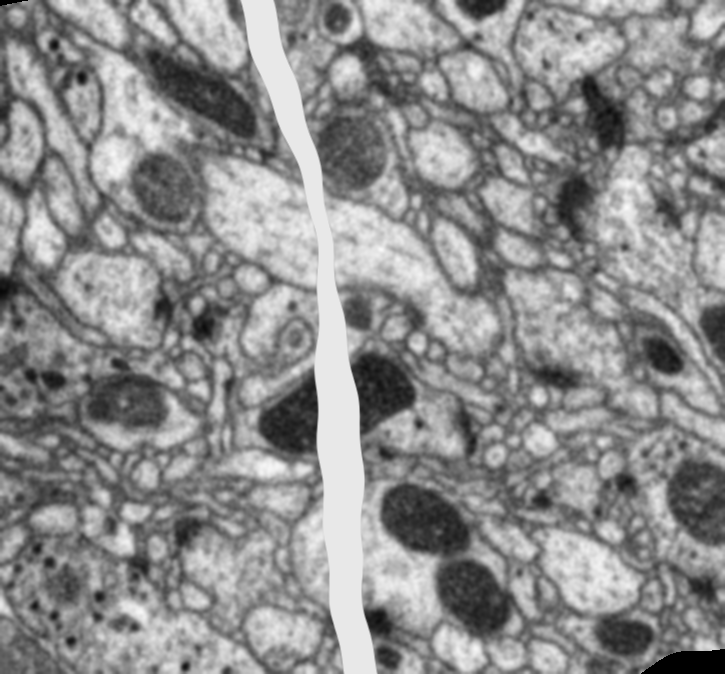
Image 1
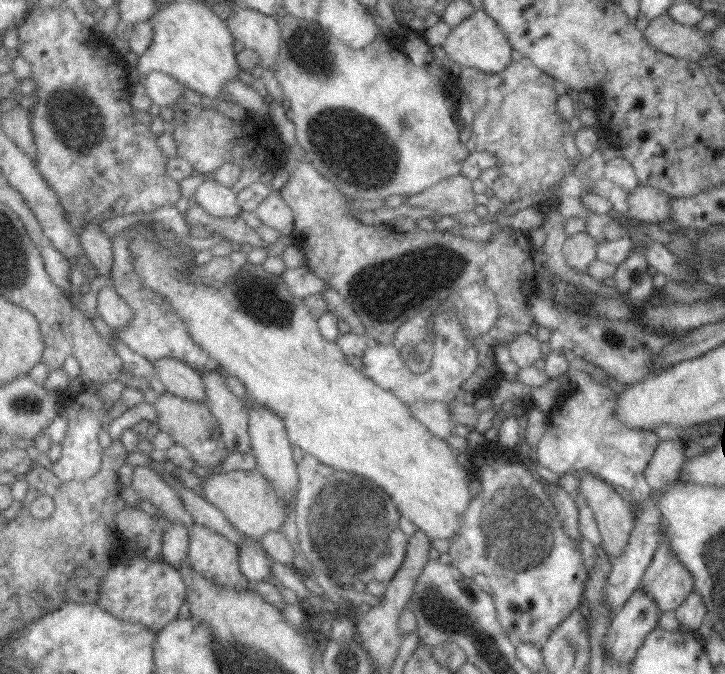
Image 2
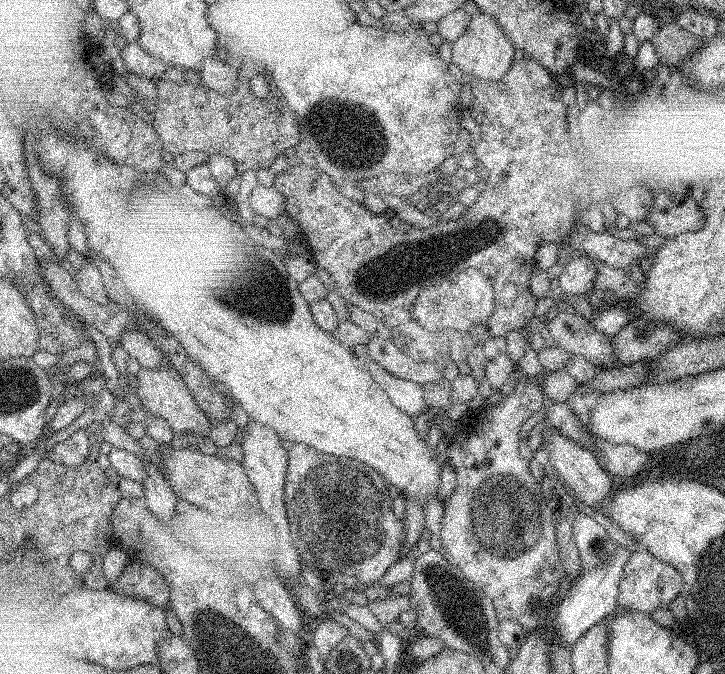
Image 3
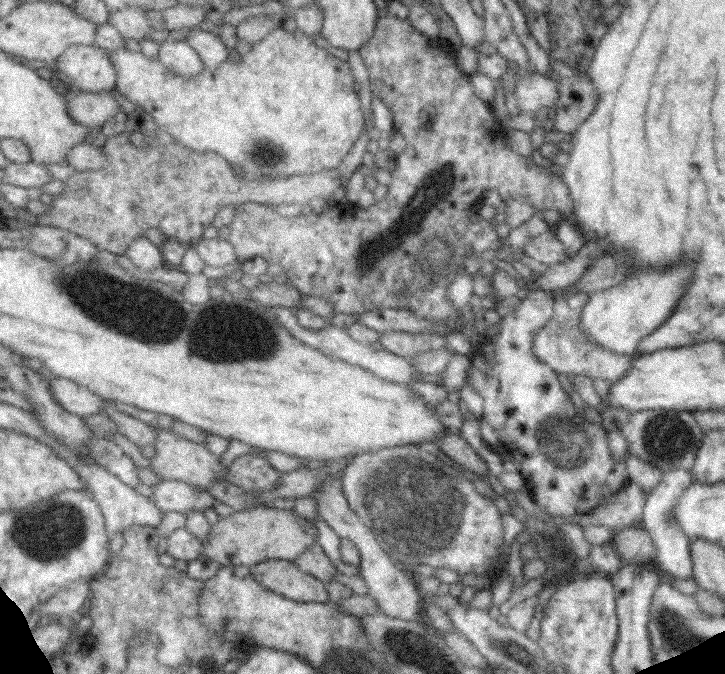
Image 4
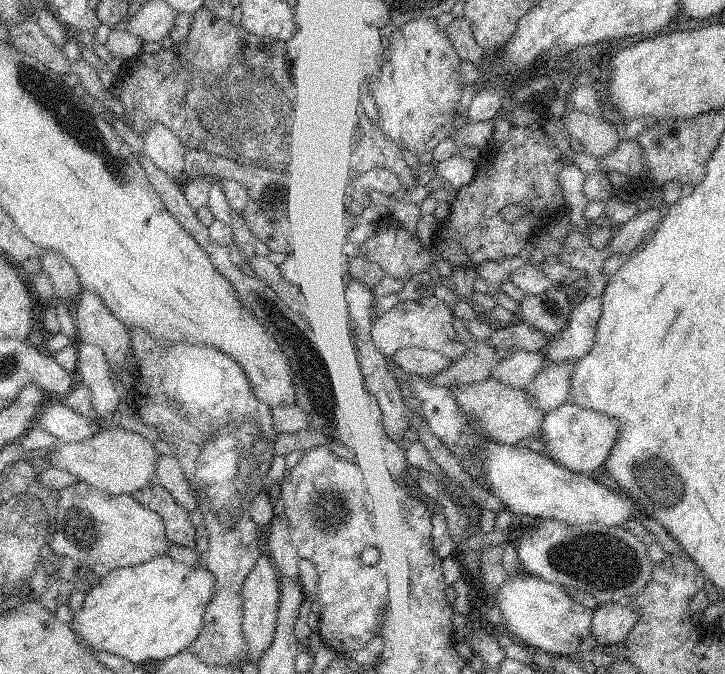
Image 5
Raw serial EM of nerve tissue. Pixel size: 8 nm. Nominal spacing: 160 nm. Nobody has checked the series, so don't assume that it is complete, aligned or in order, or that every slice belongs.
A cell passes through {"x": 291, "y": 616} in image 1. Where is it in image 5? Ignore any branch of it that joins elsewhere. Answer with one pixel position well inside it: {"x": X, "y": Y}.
{"x": 494, "y": 15}

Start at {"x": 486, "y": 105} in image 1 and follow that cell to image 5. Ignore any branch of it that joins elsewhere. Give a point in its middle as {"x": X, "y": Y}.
{"x": 181, "y": 531}

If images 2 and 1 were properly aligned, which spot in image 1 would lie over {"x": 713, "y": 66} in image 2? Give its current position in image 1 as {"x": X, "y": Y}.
{"x": 49, "y": 671}

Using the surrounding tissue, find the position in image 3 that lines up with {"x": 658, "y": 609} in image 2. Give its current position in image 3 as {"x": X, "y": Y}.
{"x": 652, "y": 600}

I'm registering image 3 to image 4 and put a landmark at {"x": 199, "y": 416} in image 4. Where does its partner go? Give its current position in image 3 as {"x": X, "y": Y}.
{"x": 181, "y": 341}

